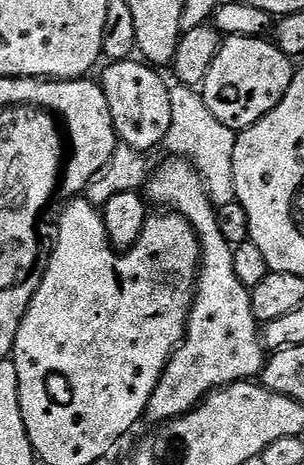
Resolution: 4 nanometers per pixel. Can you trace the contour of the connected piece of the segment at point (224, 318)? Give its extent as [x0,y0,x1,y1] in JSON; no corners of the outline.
[144,156,268,423]

